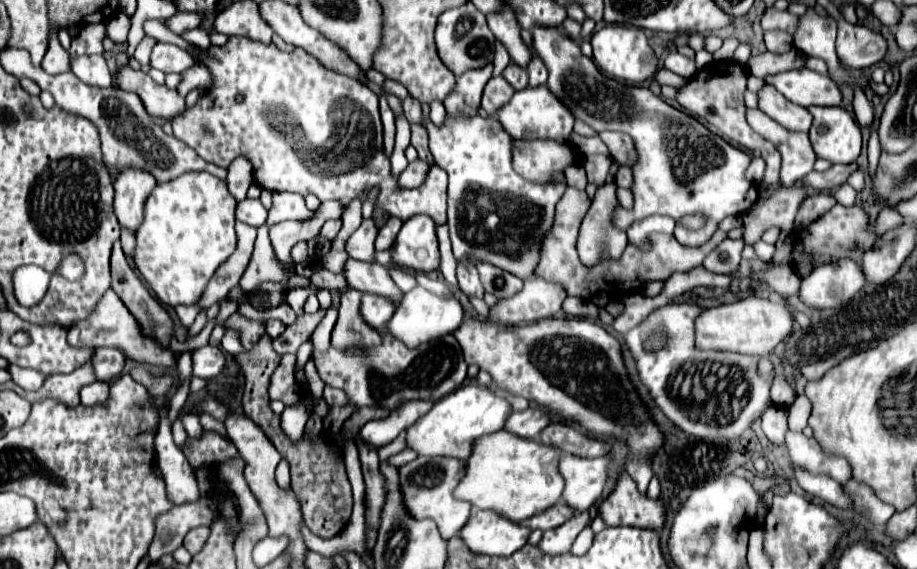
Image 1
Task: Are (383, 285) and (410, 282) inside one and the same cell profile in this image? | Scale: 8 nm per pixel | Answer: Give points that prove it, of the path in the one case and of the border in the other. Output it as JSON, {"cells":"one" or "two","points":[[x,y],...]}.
{"cells":"two","points":[[388,266],[388,273],[390,274],[392,281],[394,281],[394,283],[403,291],[403,294]]}

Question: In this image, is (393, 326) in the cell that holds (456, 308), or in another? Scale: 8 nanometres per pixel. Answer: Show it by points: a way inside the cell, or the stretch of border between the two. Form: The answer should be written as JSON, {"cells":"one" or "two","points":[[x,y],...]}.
{"cells":"one","points":[[425,325]]}

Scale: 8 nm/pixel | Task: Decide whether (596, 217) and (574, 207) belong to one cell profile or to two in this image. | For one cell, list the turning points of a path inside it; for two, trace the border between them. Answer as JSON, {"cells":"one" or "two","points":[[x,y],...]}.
{"cells":"two","points":[[591,202],[589,211],[581,223],[576,247],[579,259],[582,260],[584,265],[598,265],[600,262]]}

